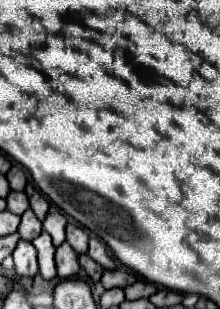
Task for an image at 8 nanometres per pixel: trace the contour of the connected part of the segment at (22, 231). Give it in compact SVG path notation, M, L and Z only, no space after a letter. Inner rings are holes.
M27 209L21 215L21 225L19 225L19 235L23 241L33 241L41 233L41 221L35 217L31 209Z

